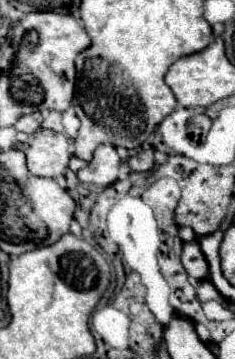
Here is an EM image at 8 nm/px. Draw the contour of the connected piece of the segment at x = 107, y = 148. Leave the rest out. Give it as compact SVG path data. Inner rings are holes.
M101 144L95 150L93 160L89 162L89 166L79 170L77 176L79 176L81 182L87 182L87 184L109 186L109 184L113 184L117 180L119 166L121 166L121 160L119 160L119 154L117 154L115 146Z

